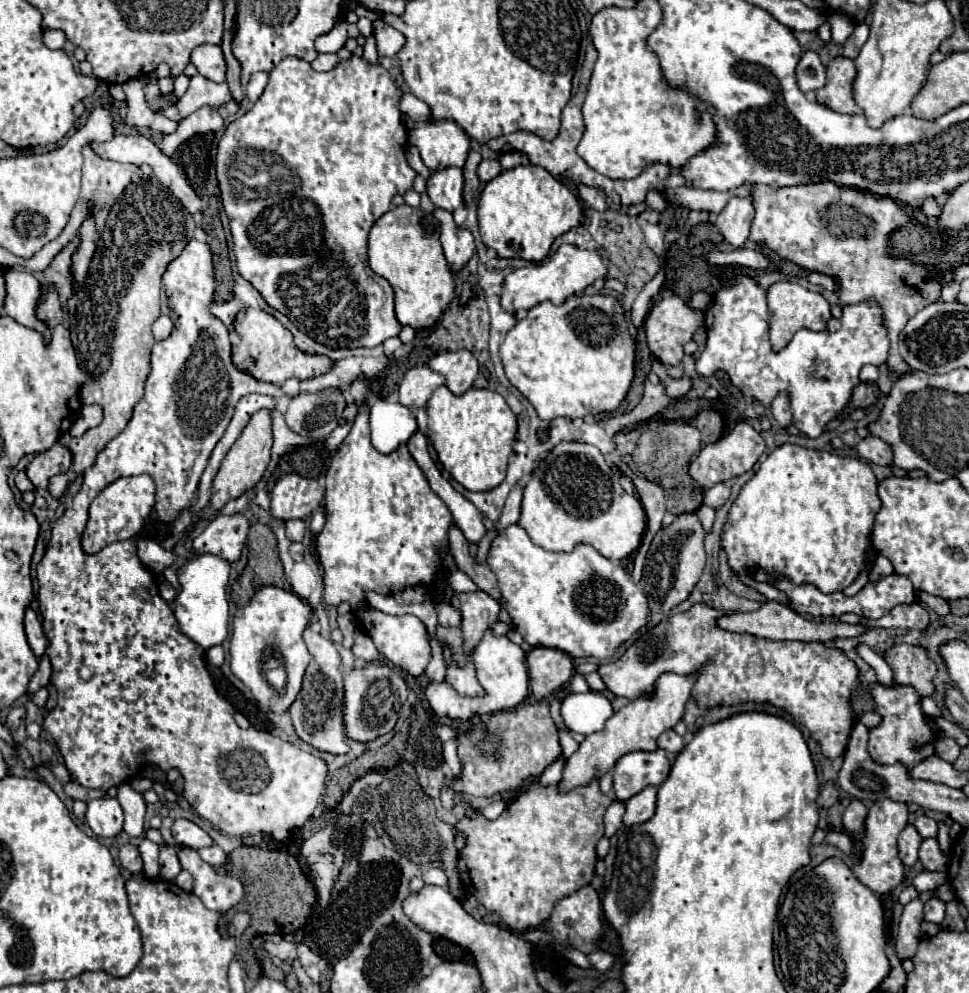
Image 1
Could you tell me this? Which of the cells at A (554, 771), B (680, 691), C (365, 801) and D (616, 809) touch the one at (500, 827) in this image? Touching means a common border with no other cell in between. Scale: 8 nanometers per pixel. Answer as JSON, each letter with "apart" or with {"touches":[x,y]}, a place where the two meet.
{"A":{"touches":[546,784]},"B":{"touches":[576,786]},"C":{"touches":[457,874]},"D":{"touches":[603,815]}}

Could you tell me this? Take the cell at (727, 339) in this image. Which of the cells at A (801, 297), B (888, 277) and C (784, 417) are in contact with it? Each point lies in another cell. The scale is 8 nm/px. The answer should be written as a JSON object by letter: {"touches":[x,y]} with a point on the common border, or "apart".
{"A":{"touches":[792,336]},"B":{"touches":[884,320]},"C":{"touches":[777,396]}}

